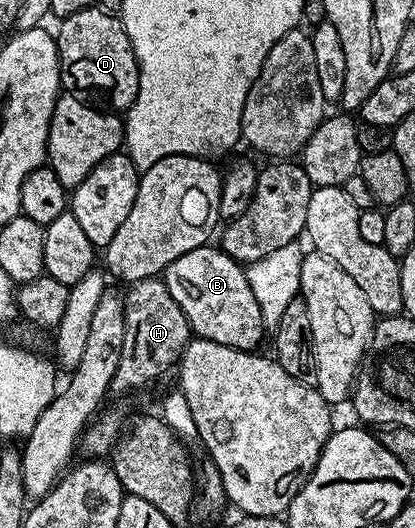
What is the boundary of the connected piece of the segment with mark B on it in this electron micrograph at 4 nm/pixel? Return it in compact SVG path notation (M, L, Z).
M206 245L199 249L191 249L191 253L183 253L163 272L163 278L167 285L167 293L175 297L175 305L183 309L183 313L189 322L189 330L196 338L215 341L219 345L234 347L240 351L253 351L261 343L261 338L267 334L267 328L263 321L263 313L259 309L259 301L255 301L255 293L251 293L251 285L245 276L246 268L236 263L226 251L217 245Z

